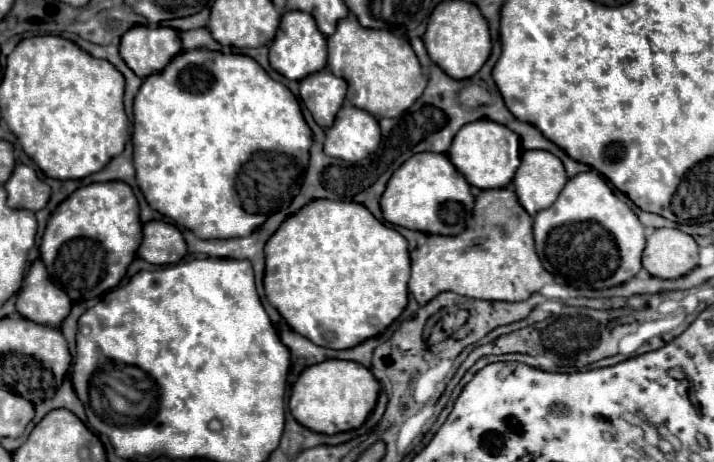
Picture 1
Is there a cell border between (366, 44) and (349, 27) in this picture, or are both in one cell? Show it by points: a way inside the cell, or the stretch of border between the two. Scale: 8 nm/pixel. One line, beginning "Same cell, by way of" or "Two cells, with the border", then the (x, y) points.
Same cell, by way of (353, 37)

